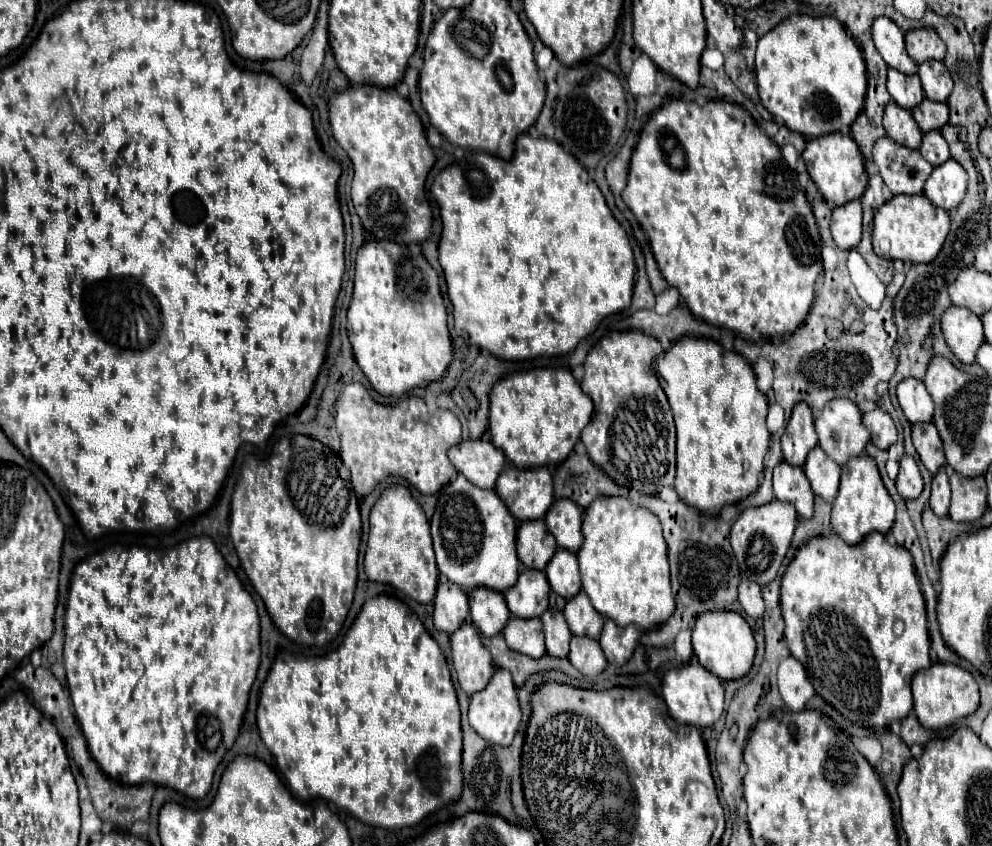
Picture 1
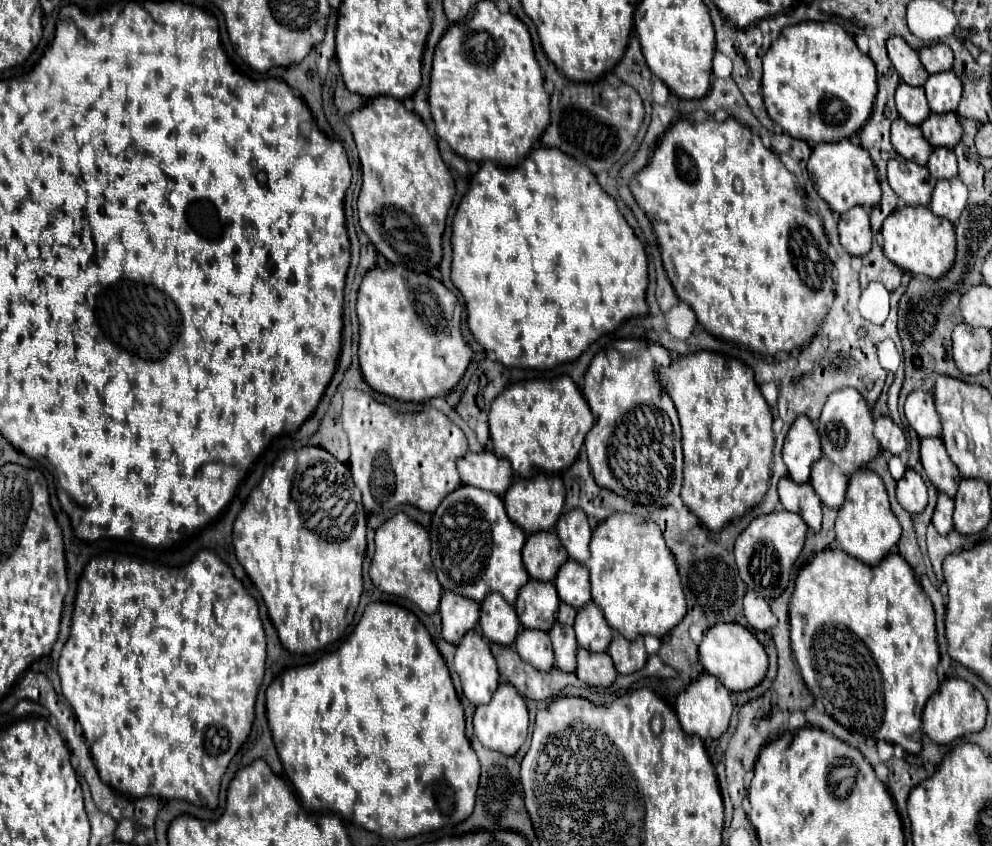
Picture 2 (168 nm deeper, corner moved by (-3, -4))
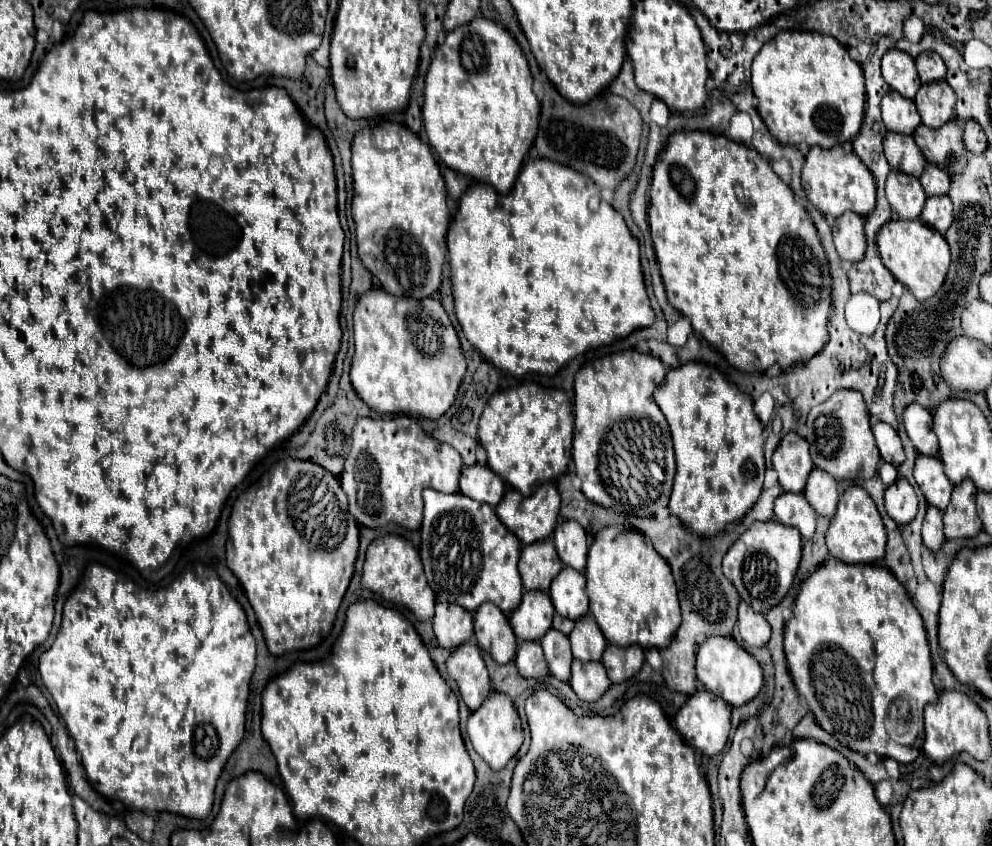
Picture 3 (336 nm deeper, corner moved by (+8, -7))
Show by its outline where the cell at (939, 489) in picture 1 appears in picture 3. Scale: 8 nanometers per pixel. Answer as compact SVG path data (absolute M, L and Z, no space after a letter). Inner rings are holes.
M933 505L927 507L927 515L925 515L925 521L923 521L923 543L925 547L937 551L943 541L945 541L945 535L943 535L943 521L941 521L941 511Z

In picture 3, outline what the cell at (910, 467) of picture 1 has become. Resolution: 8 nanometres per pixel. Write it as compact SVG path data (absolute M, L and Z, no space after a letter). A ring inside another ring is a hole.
M899 477L885 491L885 511L897 523L909 523L917 515L917 495L907 479Z

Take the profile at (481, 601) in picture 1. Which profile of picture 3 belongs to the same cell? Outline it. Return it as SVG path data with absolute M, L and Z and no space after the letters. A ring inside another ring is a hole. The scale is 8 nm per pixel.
M483 603L473 613L473 625L477 645L489 651L497 663L509 663L515 657L517 639L505 613L497 605Z

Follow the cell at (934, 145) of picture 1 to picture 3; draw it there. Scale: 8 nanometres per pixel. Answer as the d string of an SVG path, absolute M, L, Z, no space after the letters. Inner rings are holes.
M931 163L925 165L923 175L919 177L927 195L945 195L949 191L949 175Z

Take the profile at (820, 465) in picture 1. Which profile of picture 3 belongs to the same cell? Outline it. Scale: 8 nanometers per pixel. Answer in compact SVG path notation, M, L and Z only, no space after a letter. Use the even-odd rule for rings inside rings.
M815 467L809 473L807 487L803 493L819 515L827 515L827 517L835 515L839 491L837 491L837 481L831 475L825 475L825 471Z

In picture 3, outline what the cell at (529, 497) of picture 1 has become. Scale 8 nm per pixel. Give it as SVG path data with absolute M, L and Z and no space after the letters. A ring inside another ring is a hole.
M545 483L529 497L521 495L517 489L507 491L505 499L501 499L501 503L495 507L495 511L497 511L497 517L501 519L501 523L505 523L505 527L509 527L509 531L513 531L523 545L529 545L529 543L541 541L541 539L549 539L553 535L557 515L559 515L559 503L561 503L561 499L559 499L557 487L553 483Z

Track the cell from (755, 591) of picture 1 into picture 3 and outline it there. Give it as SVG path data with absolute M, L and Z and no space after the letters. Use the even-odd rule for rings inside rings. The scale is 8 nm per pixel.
M739 603L739 633L743 637L743 641L749 647L761 647L769 641L771 637L771 627L765 621L765 617L757 611L753 611L753 607L749 607L749 603Z

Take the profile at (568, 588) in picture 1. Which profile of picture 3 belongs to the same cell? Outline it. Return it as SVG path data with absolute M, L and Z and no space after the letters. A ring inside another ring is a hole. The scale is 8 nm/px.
M565 567L557 579L553 579L553 587L549 589L553 599L553 607L557 613L569 619L579 619L589 611L589 599L585 595L585 577L579 571Z

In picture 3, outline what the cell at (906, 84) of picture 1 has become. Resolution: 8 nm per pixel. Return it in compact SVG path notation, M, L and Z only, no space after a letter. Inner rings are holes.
M889 91L883 97L881 113L883 113L885 127L901 135L911 135L921 125L913 99L907 99L897 91Z

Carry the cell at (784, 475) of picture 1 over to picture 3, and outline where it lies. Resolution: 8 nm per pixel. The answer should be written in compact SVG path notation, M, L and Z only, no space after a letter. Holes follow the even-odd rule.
M783 493L775 503L775 517L779 523L797 527L803 539L811 539L815 533L817 513L809 505L803 493Z

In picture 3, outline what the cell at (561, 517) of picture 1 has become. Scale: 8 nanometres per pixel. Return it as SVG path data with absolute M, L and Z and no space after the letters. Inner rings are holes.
M561 521L555 527L553 543L557 547L557 553L561 555L561 561L567 567L573 567L577 571L585 571L585 559L587 559L587 533L577 521Z

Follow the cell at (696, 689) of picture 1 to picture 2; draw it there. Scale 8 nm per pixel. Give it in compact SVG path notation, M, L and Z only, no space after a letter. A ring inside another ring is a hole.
M700 674L696 680L690 682L690 686L676 698L676 714L680 720L680 726L686 734L696 734L702 740L718 740L730 726L732 718L732 698L730 692L710 674Z

